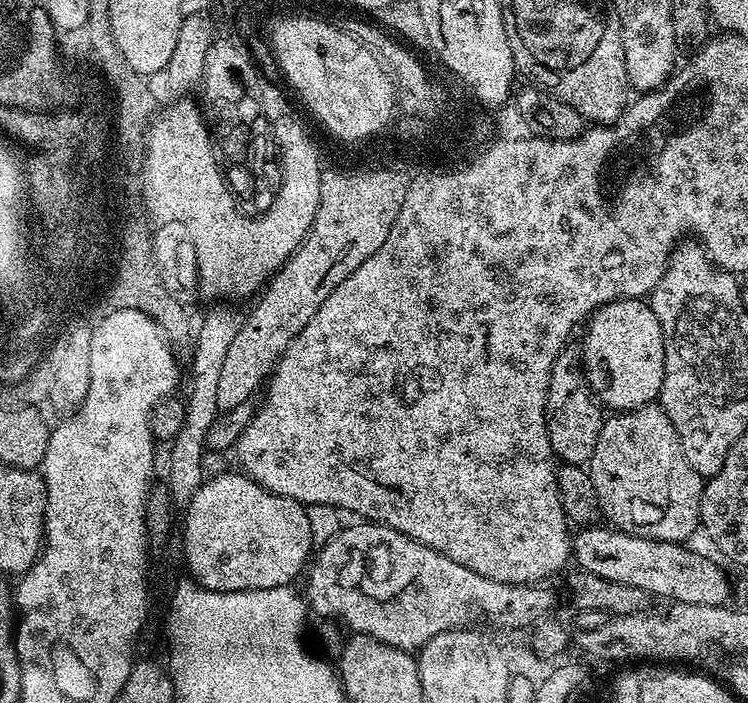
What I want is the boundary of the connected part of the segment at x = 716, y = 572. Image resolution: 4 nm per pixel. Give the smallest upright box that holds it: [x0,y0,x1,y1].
[572,526,730,606]

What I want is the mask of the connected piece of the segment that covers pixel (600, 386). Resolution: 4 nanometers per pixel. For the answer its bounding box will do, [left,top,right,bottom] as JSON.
[582,299,664,413]

